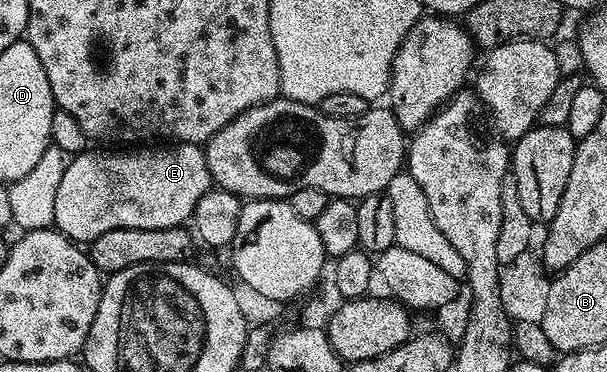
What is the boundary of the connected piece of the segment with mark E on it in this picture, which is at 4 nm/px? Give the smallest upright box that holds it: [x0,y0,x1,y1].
[55,143,213,245]

